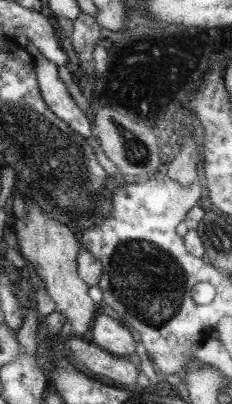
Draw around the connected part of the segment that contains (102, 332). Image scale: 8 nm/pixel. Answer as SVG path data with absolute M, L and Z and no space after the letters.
M101 313L96 316L90 332L92 332L92 342L111 355L124 357L136 352L135 333L123 322L108 315Z

